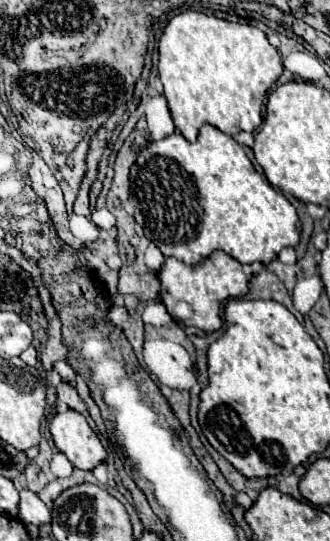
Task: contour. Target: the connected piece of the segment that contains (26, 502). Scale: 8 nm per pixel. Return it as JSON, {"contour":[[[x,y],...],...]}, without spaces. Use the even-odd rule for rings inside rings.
{"contour":[[[22,489],[20,503],[18,503],[18,517],[26,525],[28,523],[46,525],[46,523],[50,523],[50,509],[40,501],[40,497],[36,493],[32,493],[30,489]]]}

